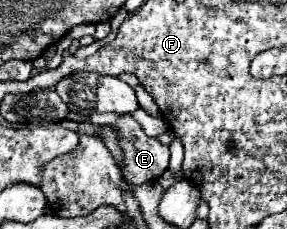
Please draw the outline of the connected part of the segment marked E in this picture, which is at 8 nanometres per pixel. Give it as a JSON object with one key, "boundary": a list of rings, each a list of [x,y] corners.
{"boundary":[[[122,115],[112,123],[118,133],[118,145],[122,149],[122,175],[130,185],[142,185],[148,181],[156,181],[168,167],[170,149],[158,139],[148,137],[140,123]]]}

